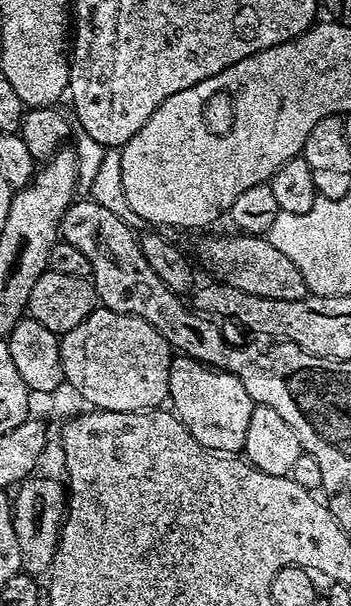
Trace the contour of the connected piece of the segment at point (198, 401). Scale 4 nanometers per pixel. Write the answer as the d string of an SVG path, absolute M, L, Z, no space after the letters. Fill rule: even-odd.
M179 355L171 362L167 396L175 416L187 428L189 435L201 443L201 447L211 449L214 453L243 453L245 434L249 432L249 415L253 415L256 404L249 391L241 387L241 379L222 369L202 365L192 357Z

